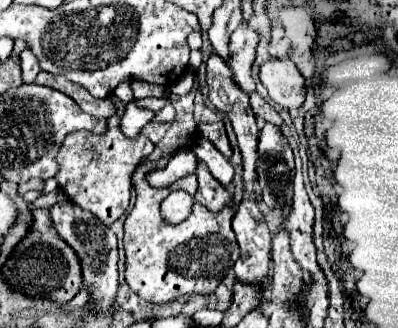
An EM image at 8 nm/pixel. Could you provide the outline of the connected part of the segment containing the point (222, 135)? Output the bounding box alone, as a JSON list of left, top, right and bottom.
[198,120,232,158]

